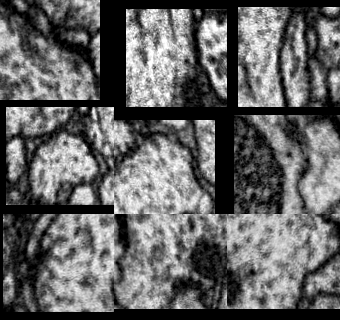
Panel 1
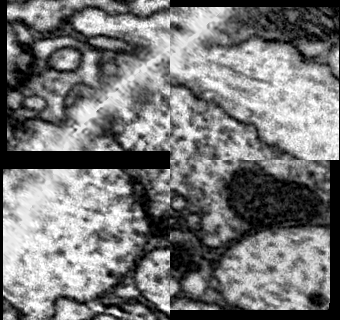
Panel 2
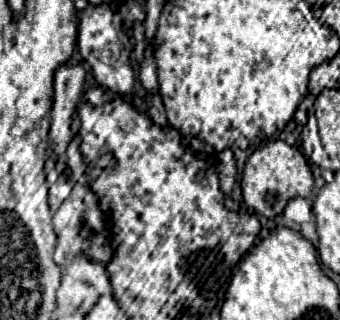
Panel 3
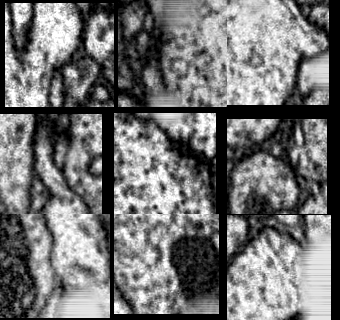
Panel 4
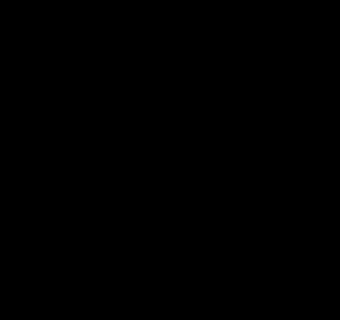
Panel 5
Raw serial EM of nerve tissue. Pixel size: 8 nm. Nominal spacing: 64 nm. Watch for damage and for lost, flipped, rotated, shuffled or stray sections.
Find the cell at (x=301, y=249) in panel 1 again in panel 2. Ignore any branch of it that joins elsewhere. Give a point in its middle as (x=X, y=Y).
(x=52, y=225)

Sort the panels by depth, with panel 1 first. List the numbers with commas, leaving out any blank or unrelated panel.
1, 3, 4, 2

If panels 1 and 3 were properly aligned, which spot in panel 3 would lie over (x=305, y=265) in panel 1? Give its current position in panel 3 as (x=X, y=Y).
(x=308, y=63)

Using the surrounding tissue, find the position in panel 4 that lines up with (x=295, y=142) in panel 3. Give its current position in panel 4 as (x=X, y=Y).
(x=281, y=154)

